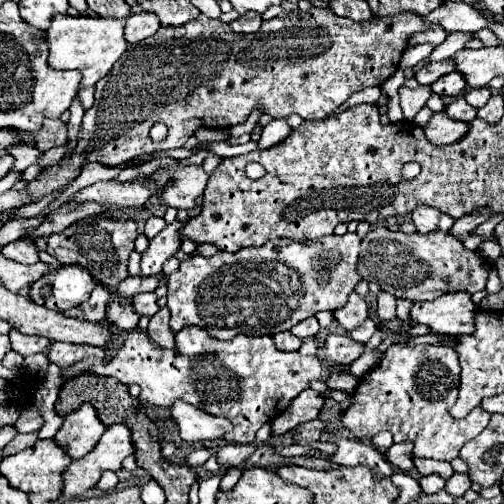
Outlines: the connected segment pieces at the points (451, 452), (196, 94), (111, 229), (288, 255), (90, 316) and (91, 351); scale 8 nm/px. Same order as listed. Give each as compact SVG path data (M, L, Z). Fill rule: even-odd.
M391 344L385 350L383 360L359 380L353 392L353 404L343 414L343 426L357 438L373 438L379 432L391 432L395 442L411 440L415 444L415 456L453 460L461 446L489 424L489 412L475 408L457 420L449 416L449 408L457 400L459 390L459 360L453 348L433 344Z
M311 8L307 12L283 11L279 16L265 20L259 32L247 36L239 36L231 32L229 24L221 22L219 18L211 20L203 14L179 28L159 28L153 36L141 40L139 44L131 44L127 52L115 62L111 72L95 84L95 104L83 116L79 142L73 150L71 162L49 166L45 174L29 182L25 190L35 196L35 200L39 200L79 176L85 162L119 166L147 152L181 148L197 128L205 126L219 130L241 124L255 108L261 108L273 118L287 118L291 112L299 114L303 120L325 118L361 88L381 86L389 76L395 74L409 38L415 32L435 28L441 26L427 22L423 16L413 12L401 12L399 16L383 18L373 16L363 24L355 24L355 20L335 16L335 12L329 8ZM157 122L163 122L169 128L169 134L165 140L155 144L147 134L149 128Z
M87 216L79 222L73 222L59 234L47 238L47 252L57 258L61 264L79 264L87 268L103 286L115 288L121 280L127 278L127 260L137 238L135 220L113 220L105 216Z
M343 234L343 236L327 236L323 240L313 240L313 242L291 242L291 240L271 240L259 248L243 248L243 250L237 250L237 252L217 252L215 256L211 258L201 258L197 252L189 256L189 260L181 262L179 270L173 272L169 276L169 292L167 292L167 308L171 310L171 330L173 332L179 332L183 326L199 326L199 328L205 328L211 336L219 338L219 340L231 340L233 336L237 334L247 334L247 336L259 336L259 334L267 334L267 336L273 336L277 332L283 332L283 330L291 330L297 322L313 316L315 312L319 310L337 310L341 308L345 302L347 302L347 296L355 290L355 284L361 280L361 276L357 274L357 256L359 256L359 244L361 244L361 238L357 234Z
M95 288L87 302L83 302L83 304L79 304L75 308L65 310L65 316L97 322L97 320L105 318L109 302L111 302L111 292L107 292L107 288Z
M53 342L53 348L51 348L51 354L49 354L49 360L55 362L57 366L65 368L65 366L71 366L87 356L107 356L105 348L95 348L95 346L89 346L89 344L63 344L63 342Z

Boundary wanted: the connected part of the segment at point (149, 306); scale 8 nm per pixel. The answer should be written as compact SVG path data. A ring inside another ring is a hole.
M141 293L133 297L134 311L140 316L151 318L159 310L158 298L154 293Z

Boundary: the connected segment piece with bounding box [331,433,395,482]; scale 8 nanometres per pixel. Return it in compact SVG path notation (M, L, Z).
M332 433L331 442L339 446L339 450L331 456L333 462L341 466L367 466L373 470L373 478L381 482L383 478L391 478L395 468L381 456L381 452L359 440L345 440Z

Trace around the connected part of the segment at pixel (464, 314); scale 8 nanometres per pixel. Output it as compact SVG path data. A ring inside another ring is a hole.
M447 292L431 302L413 302L409 318L441 334L471 334L477 306L467 292Z

